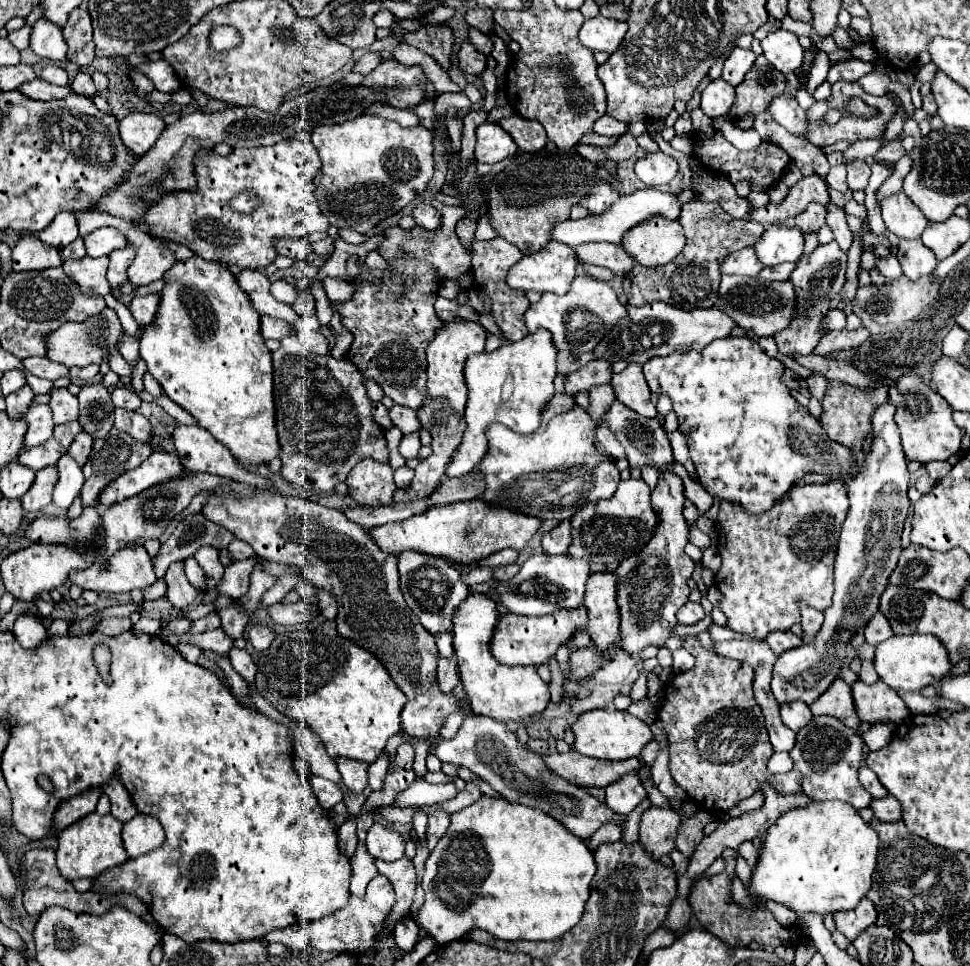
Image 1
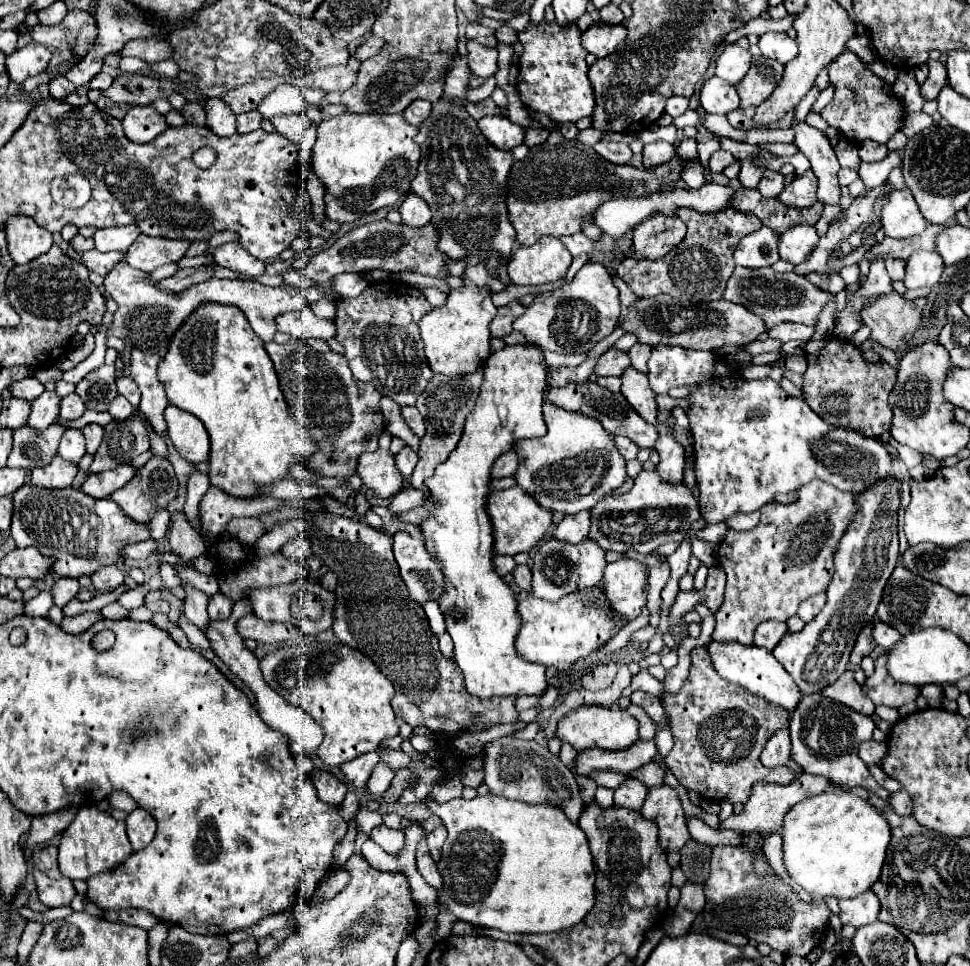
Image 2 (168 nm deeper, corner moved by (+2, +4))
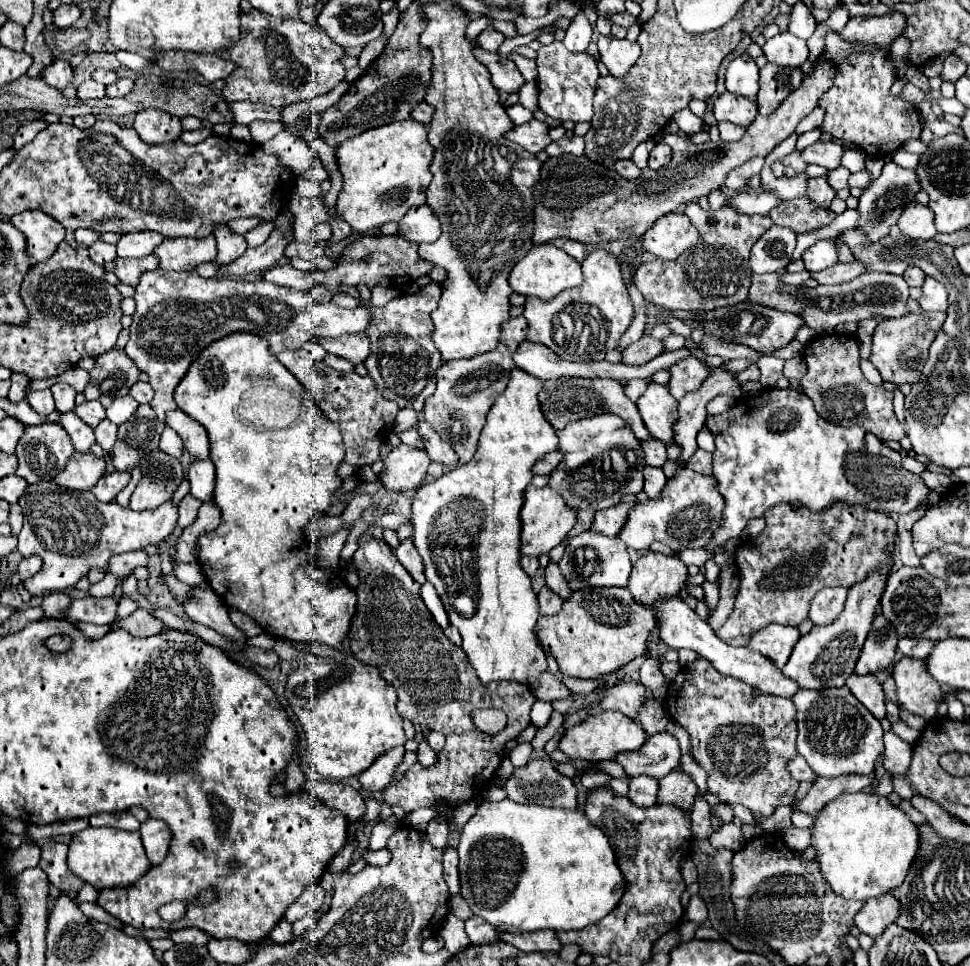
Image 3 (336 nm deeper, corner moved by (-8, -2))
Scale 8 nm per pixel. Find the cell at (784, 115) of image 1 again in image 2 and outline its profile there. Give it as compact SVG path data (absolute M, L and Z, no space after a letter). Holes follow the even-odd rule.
M807 123L791 125L791 129L795 131L795 143L797 143L797 147L811 161L811 169L813 169L815 177L819 179L817 199L821 203L837 205L839 199L841 199L839 183L837 183L839 163L835 159L831 143L827 141L827 137L821 131L809 127Z

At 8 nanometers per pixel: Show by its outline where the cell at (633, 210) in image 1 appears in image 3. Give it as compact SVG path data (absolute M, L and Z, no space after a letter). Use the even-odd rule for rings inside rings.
M741 191L733 197L727 199L727 205L731 205L735 211L743 213L743 215L755 215L755 213L761 213L761 215L767 215L771 211L771 207L779 205L781 199L775 199L773 195L767 195L767 193L755 193L755 191Z

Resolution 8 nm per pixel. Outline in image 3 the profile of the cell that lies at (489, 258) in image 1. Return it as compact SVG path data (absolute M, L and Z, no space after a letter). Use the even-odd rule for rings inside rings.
M511 317L501 325L501 335L505 335L499 345L477 359L463 359L455 363L447 363L437 371L437 389L427 399L423 409L423 419L431 421L435 431L441 435L443 441L457 453L459 465L467 465L473 459L479 433L485 425L485 415L491 409L495 397L505 391L509 369L515 367L513 353L526 338L528 323L525 317ZM495 367L495 369L489 369Z

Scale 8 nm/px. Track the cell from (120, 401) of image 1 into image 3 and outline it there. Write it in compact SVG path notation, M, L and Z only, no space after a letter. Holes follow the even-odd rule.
M137 381L131 391L129 391L131 397L135 397L137 403L149 403L153 399L153 389L149 383L143 383L143 381Z

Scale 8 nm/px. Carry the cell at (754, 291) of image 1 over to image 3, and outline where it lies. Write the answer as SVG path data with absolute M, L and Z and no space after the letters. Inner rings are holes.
M763 273L751 277L749 301L759 303L777 311L795 313L799 315L807 327L811 327L819 335L829 335L835 331L837 325L847 321L863 321L873 313L881 317L901 317L907 311L905 301L909 297L907 283L893 273L863 273L849 283L839 285L817 285L817 287L803 287L803 285L785 285L781 273Z

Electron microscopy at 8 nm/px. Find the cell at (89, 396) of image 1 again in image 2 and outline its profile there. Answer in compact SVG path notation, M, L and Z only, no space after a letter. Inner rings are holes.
M109 347L107 355L105 355L105 363L99 369L91 371L89 375L85 375L77 383L75 393L83 399L87 409L107 411L109 403L117 395L117 387L115 387L115 361L117 361L117 349Z

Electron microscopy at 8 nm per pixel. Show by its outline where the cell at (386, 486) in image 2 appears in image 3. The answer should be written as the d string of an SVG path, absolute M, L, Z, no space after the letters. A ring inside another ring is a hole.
M399 445L387 455L387 459L383 461L383 471L377 477L379 477L379 483L383 483L383 487L387 491L415 491L423 483L429 463L431 463L431 459L425 451L411 449L407 445Z

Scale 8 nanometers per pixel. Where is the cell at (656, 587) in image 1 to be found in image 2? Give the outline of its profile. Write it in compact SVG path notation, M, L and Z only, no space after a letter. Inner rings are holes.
M669 415L667 419L669 425L659 425L659 439L655 443L655 451L659 453L659 465L657 465L657 473L661 475L661 479L677 483L683 479L683 463L685 463L685 449L681 443L677 443L677 439L673 437L673 425L675 419Z

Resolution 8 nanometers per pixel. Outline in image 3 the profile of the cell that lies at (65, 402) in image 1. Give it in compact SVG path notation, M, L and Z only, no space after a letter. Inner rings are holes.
M85 401L83 405L77 405L73 413L93 429L105 419L105 409L101 407L99 401Z

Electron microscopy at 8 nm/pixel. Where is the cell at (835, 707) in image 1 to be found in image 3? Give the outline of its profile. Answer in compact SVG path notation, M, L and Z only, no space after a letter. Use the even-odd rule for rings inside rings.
M851 675L847 679L847 687L855 695L857 701L861 701L875 719L883 719L887 715L885 711L885 695L881 683L873 675Z

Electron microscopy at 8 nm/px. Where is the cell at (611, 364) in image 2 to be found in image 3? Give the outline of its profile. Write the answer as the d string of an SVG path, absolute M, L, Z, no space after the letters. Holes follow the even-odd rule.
M641 337L639 341L635 341L633 345L629 345L627 349L623 349L621 353L621 363L625 365L645 365L651 359L655 359L659 353L663 353L663 345L661 341L649 339L649 337Z

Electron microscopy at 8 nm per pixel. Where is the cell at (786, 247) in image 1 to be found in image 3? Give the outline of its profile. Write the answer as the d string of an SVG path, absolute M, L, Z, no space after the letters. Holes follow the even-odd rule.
M817 241L815 245L811 245L803 255L801 261L805 263L807 271L823 271L831 265L837 263L837 251L833 241Z

